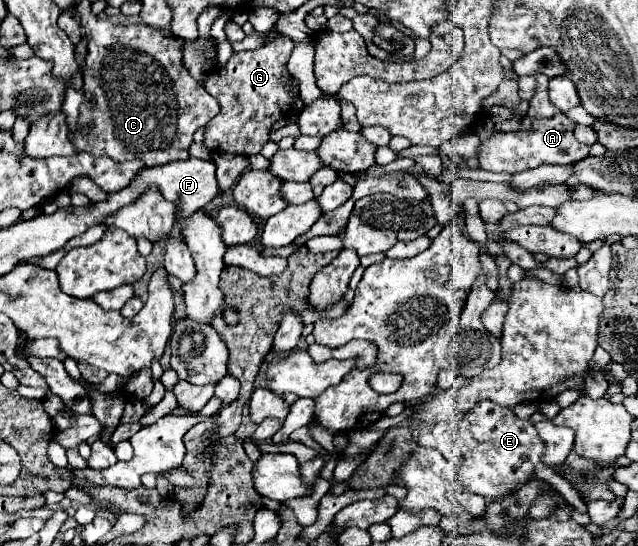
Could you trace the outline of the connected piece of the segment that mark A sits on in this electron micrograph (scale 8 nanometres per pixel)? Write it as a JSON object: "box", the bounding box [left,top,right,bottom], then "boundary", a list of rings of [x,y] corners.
{"box":[479,78,591,174],"boundary":[[[537,78],[537,94],[529,102],[529,112],[521,120],[521,128],[513,132],[501,132],[491,136],[481,144],[481,154],[479,154],[479,166],[489,172],[505,172],[505,174],[515,174],[523,172],[529,168],[537,168],[541,164],[575,164],[589,156],[591,146],[581,144],[575,138],[575,122],[561,114],[555,104],[549,100],[547,92],[547,78]]]}

